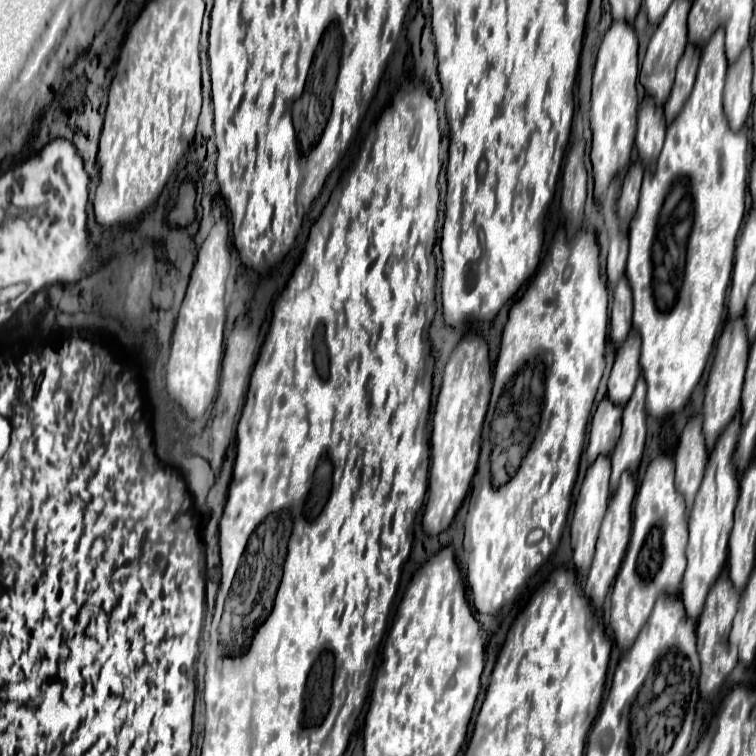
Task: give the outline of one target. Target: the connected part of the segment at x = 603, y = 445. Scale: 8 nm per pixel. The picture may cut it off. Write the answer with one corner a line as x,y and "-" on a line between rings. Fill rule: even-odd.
604,397
590,421
590,435
588,435
588,461
592,463
598,455
610,455
616,447
616,441
620,437
620,419
622,419
622,405
610,403
608,397

